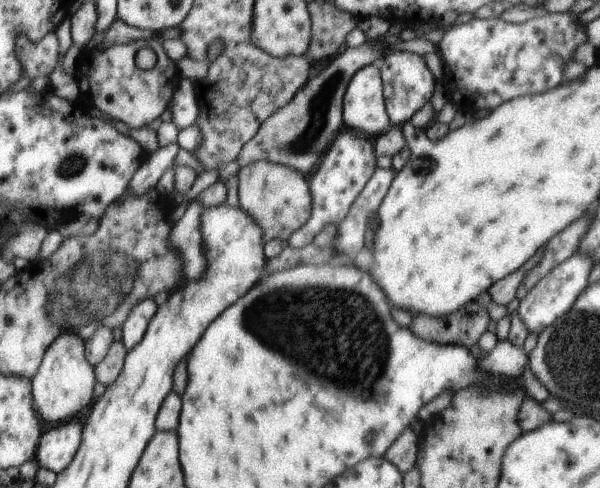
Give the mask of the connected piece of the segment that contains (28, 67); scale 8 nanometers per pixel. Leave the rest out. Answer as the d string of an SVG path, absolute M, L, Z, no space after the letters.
M50 31L37 43L30 42L26 37L18 40L18 56L20 64L23 65L23 74L26 78L34 80L42 72L50 74L58 64L58 56L61 56L61 46L58 46L56 32Z

